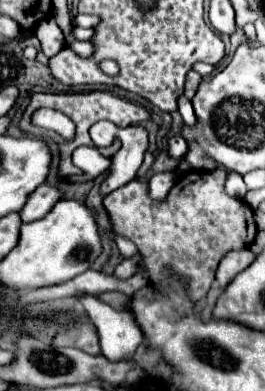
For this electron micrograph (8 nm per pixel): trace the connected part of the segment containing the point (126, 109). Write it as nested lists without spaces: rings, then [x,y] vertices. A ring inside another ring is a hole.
[[[95,90],[94,92],[88,92],[88,94],[32,94],[30,98],[30,104],[28,108],[24,110],[24,116],[20,120],[20,128],[24,132],[30,134],[30,106],[50,106],[54,110],[60,110],[62,114],[66,114],[74,124],[76,124],[76,138],[72,142],[62,142],[62,138],[58,138],[56,134],[50,134],[56,138],[56,144],[58,144],[58,152],[60,152],[60,166],[58,166],[58,174],[62,178],[66,178],[70,172],[74,172],[76,168],[72,166],[70,162],[70,156],[74,152],[74,148],[78,146],[92,146],[92,140],[88,136],[88,130],[90,126],[95,124],[100,120],[110,120],[114,122],[118,128],[126,128],[126,126],[132,126],[132,124],[140,124],[140,122],[146,122],[150,120],[150,112],[136,104],[136,102],[130,102],[130,100],[124,100],[124,98],[118,98],[118,95],[115,95],[109,91]],[[68,102],[68,104],[66,104]]]

